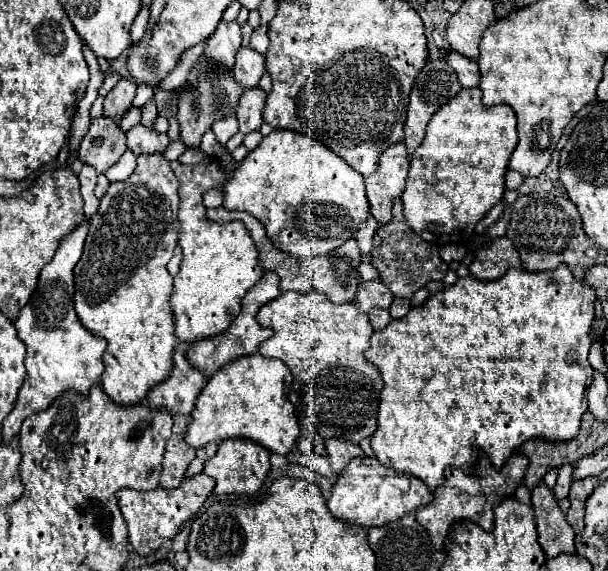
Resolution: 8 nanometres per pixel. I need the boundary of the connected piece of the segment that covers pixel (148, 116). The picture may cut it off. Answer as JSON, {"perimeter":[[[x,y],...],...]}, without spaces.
{"perimeter":[[[154,98],[148,101],[141,109],[141,124],[154,130],[154,121],[158,115],[156,102]]]}

